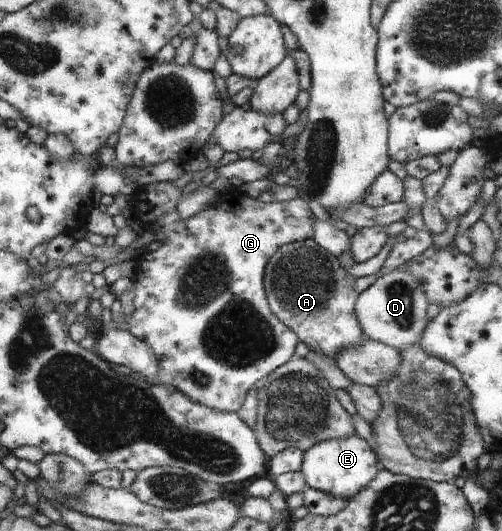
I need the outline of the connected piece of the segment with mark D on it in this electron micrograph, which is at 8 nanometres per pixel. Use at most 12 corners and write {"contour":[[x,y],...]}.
{"contour":[[401,266],[355,299],[365,338],[397,351],[429,322],[418,282]]}

